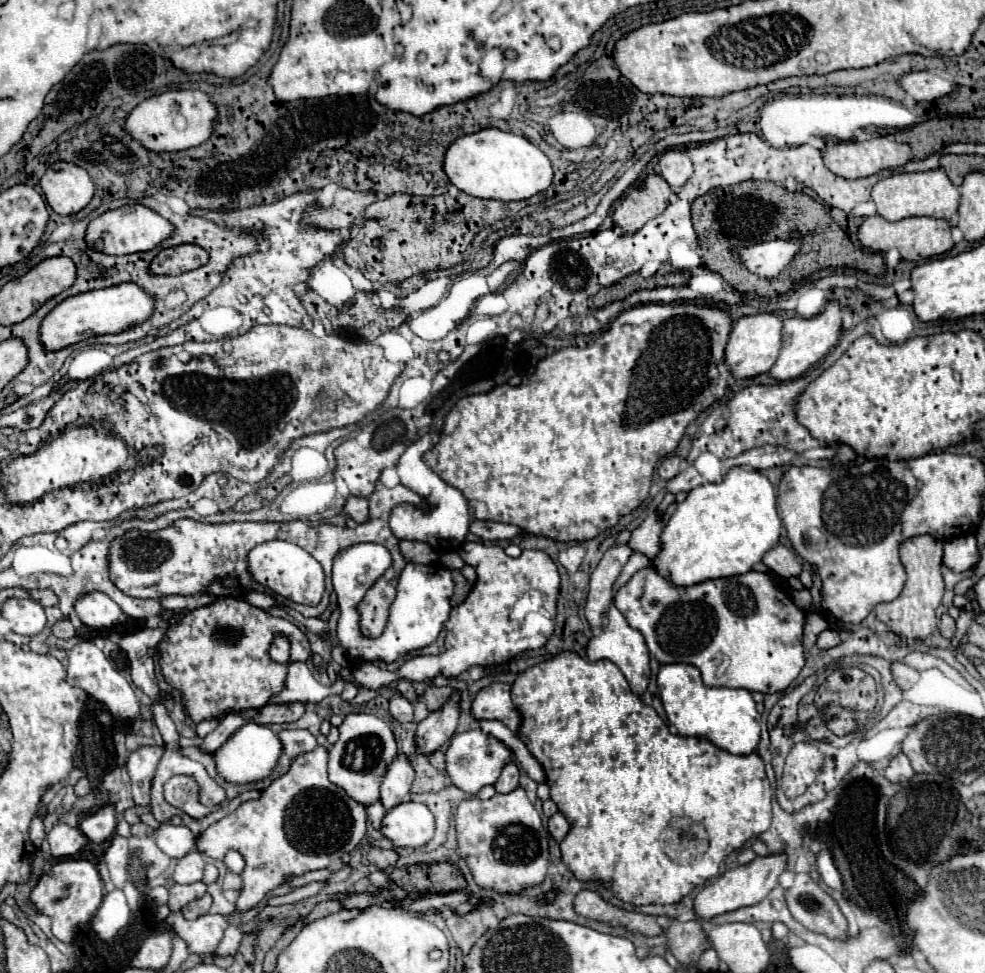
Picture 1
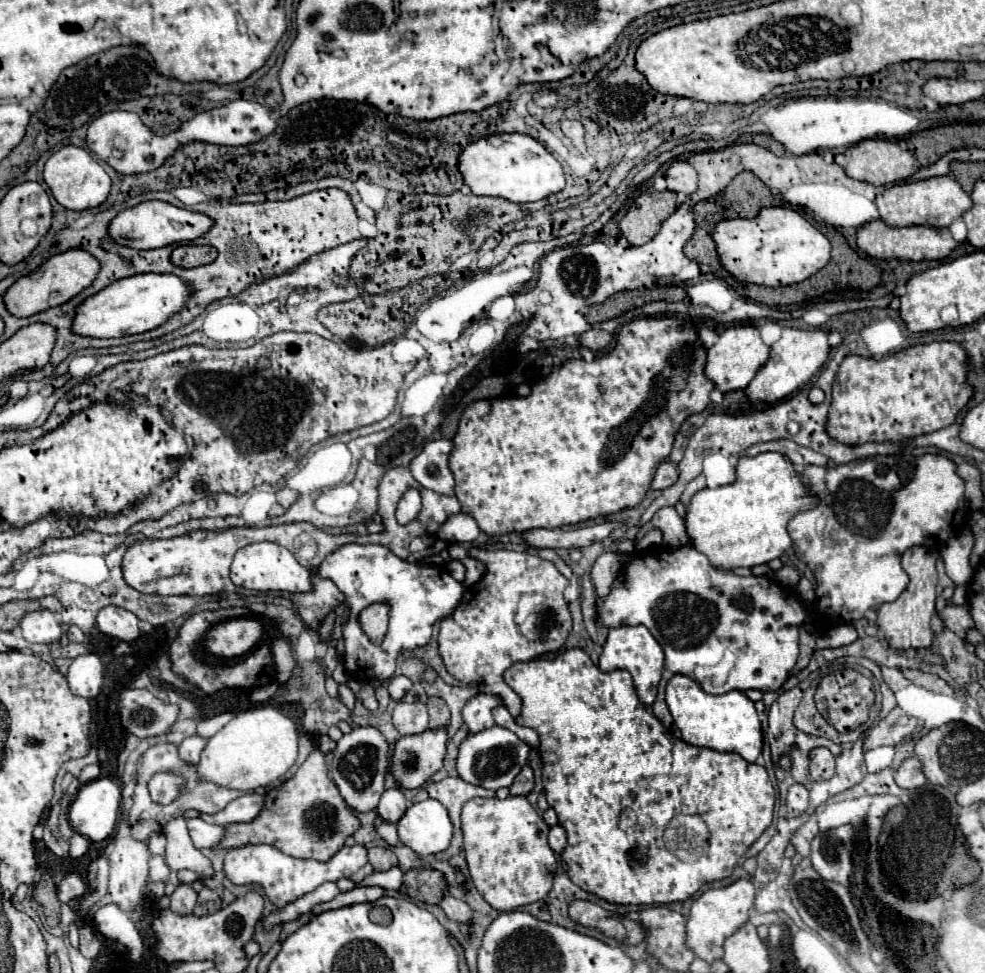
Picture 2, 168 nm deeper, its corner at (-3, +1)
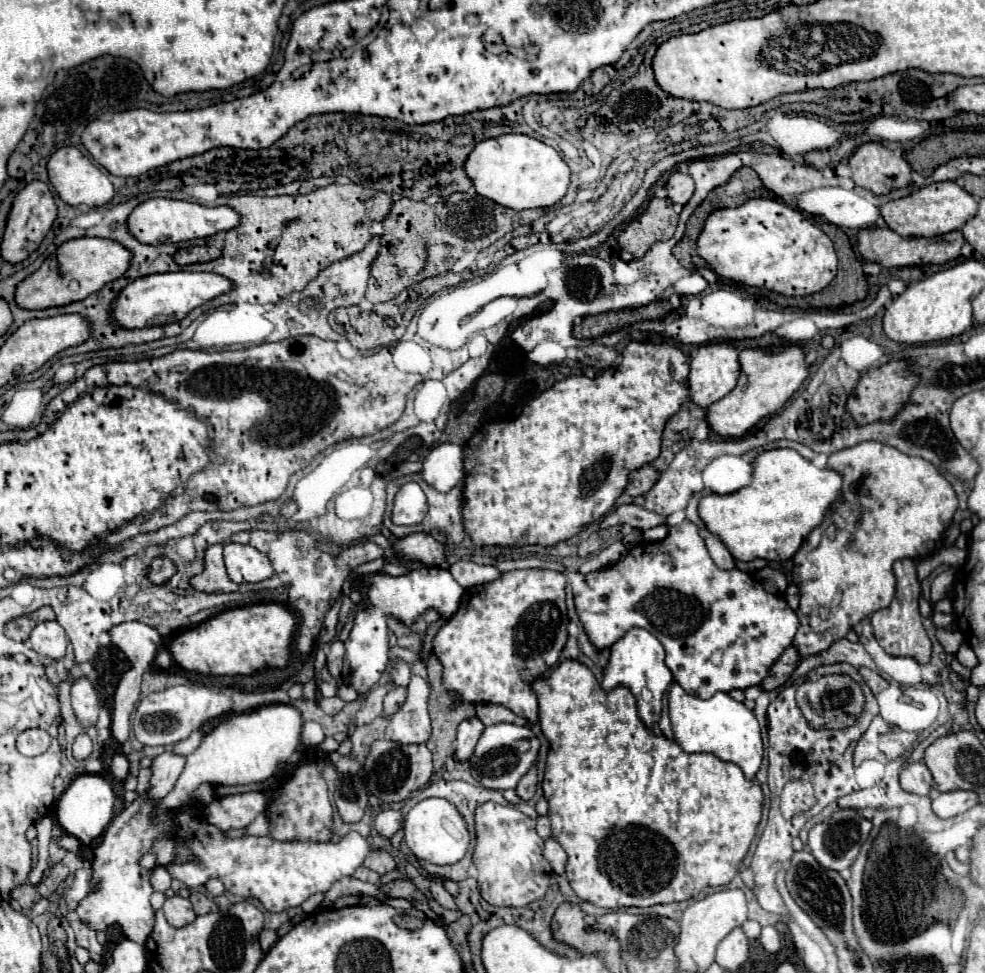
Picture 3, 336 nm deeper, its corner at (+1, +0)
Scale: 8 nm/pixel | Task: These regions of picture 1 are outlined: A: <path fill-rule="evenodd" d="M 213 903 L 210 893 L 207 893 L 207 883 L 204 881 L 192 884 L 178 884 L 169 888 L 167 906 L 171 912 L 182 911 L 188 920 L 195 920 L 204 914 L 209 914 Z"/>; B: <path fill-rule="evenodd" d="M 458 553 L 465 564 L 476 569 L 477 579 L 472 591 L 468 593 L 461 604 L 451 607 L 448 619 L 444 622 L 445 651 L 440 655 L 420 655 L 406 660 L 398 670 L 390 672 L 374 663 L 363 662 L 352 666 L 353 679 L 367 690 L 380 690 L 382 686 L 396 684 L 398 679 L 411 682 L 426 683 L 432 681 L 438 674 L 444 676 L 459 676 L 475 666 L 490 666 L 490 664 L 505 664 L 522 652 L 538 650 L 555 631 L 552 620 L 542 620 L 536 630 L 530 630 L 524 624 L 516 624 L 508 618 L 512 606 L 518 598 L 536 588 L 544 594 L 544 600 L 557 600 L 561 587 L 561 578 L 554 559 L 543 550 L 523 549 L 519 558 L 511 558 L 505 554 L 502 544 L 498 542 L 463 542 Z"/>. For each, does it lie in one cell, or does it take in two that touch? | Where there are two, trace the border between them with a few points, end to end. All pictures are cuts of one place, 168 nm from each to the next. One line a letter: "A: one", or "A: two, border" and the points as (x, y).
A: two, border (207, 893), (192, 899), (182, 910)
B: one

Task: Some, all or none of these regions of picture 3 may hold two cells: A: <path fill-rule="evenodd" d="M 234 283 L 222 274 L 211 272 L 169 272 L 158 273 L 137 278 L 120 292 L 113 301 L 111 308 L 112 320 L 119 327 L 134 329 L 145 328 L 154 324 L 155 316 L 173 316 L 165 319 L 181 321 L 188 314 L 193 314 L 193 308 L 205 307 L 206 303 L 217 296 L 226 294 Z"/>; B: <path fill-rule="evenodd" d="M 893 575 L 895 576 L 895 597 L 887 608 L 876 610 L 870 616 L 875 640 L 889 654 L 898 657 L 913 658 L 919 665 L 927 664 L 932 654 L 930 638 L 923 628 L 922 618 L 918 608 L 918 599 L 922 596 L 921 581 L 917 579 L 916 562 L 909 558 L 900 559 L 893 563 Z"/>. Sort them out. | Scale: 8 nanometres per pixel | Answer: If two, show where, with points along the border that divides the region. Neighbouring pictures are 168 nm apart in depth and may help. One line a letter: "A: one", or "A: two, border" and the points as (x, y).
A: one
B: one

